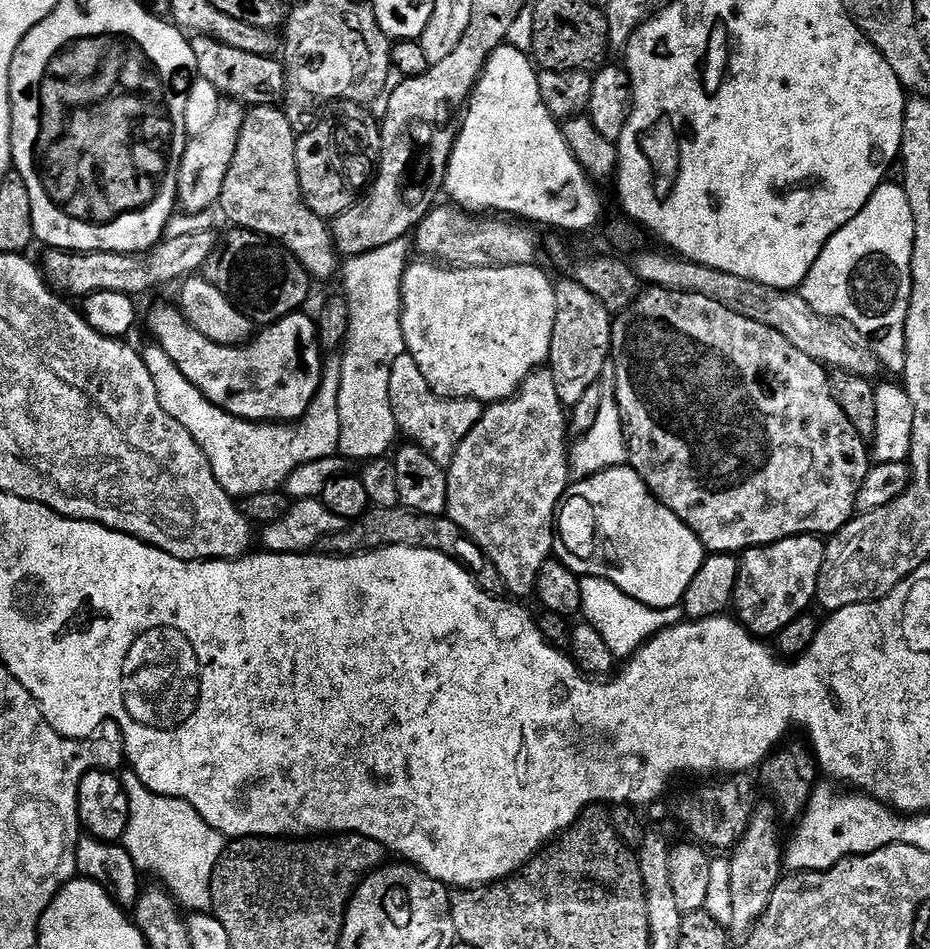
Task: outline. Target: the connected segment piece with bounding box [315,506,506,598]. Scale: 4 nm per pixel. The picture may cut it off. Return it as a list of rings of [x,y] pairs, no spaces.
[[[399,506],[395,508],[369,507],[363,516],[351,521],[342,530],[323,536],[317,542],[315,551],[322,556],[343,558],[359,556],[361,552],[376,552],[385,546],[389,548],[406,546],[407,548],[421,548],[446,554],[457,564],[464,565],[485,592],[497,598],[505,595],[506,589],[502,582],[502,574],[498,574],[498,570],[488,561],[484,551],[453,520],[418,514],[410,511],[409,508]]]

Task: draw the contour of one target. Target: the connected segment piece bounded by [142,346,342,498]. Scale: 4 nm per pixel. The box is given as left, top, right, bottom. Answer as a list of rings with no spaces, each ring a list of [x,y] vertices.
[[[158,346],[143,349],[142,355],[154,378],[158,402],[168,420],[178,422],[190,430],[190,438],[206,454],[214,470],[214,478],[233,498],[243,498],[274,492],[284,487],[284,481],[298,466],[318,458],[334,456],[340,450],[340,423],[338,422],[338,390],[342,384],[342,359],[332,354],[323,361],[324,375],[318,394],[302,419],[295,422],[257,422],[231,416],[217,404],[212,404],[170,362],[170,354]]]

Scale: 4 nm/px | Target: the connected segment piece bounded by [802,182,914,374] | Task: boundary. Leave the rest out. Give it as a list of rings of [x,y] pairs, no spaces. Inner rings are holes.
[[[885,182],[874,190],[866,206],[846,226],[842,226],[828,239],[818,254],[810,274],[802,285],[804,300],[818,314],[842,320],[867,336],[877,361],[896,374],[903,373],[906,366],[904,331],[906,310],[910,306],[912,275],[910,262],[914,254],[914,214],[909,193],[904,193],[896,184]]]

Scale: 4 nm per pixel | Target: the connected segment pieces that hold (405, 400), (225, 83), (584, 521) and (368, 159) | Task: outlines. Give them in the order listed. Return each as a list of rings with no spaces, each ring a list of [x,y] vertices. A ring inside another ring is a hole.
[[[407,354],[394,358],[394,366],[390,370],[390,406],[394,410],[394,422],[401,437],[417,444],[438,466],[446,470],[452,465],[458,446],[478,426],[486,404],[483,400],[451,400],[449,396],[439,396],[422,378],[422,370],[418,370],[418,362]]]
[[[209,36],[191,37],[190,43],[196,59],[196,70],[199,79],[210,82],[221,94],[221,97],[239,100],[245,106],[258,104],[279,105],[285,99],[288,90],[288,76],[279,59],[258,54],[246,54],[246,50],[234,50]]]
[[[623,464],[618,467],[604,469],[598,475],[575,481],[565,492],[564,499],[560,501],[559,511],[562,513],[562,524],[564,520],[564,553],[562,553],[564,565],[581,578],[593,576],[594,578],[608,580],[614,586],[618,586],[618,590],[622,590],[630,598],[634,598],[651,608],[677,607],[684,599],[686,586],[690,586],[690,582],[694,582],[694,574],[698,574],[698,570],[704,565],[706,550],[694,534],[694,530],[690,530],[690,526],[686,526],[686,522],[682,522],[682,518],[678,518],[678,514],[674,514],[674,510],[667,508],[663,502],[652,495],[652,492],[646,486],[646,482],[642,482],[642,478],[631,468],[631,465]]]
[[[349,100],[329,108],[332,109],[328,116],[322,117],[316,125],[313,123],[297,139],[296,165],[300,193],[310,210],[325,218],[335,218],[361,203],[377,174],[381,155],[381,121],[375,120],[365,105]]]

